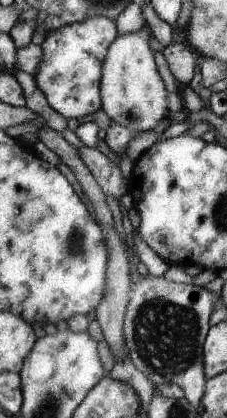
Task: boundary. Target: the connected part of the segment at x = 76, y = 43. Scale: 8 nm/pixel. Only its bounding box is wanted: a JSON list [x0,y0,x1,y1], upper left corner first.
[33,17,118,119]

